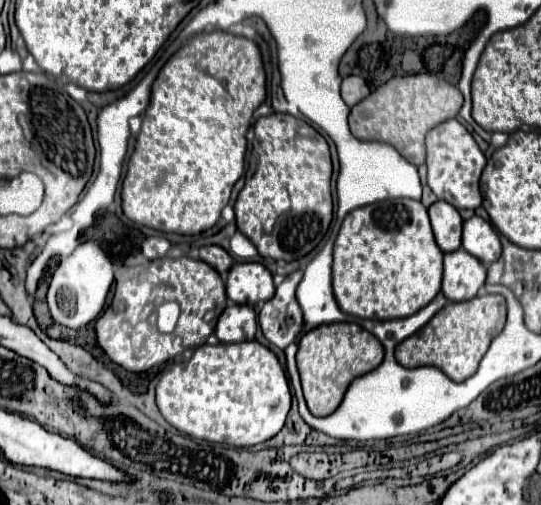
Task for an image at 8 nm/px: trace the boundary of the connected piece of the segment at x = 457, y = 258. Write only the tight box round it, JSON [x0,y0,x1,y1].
[443,248,487,302]

